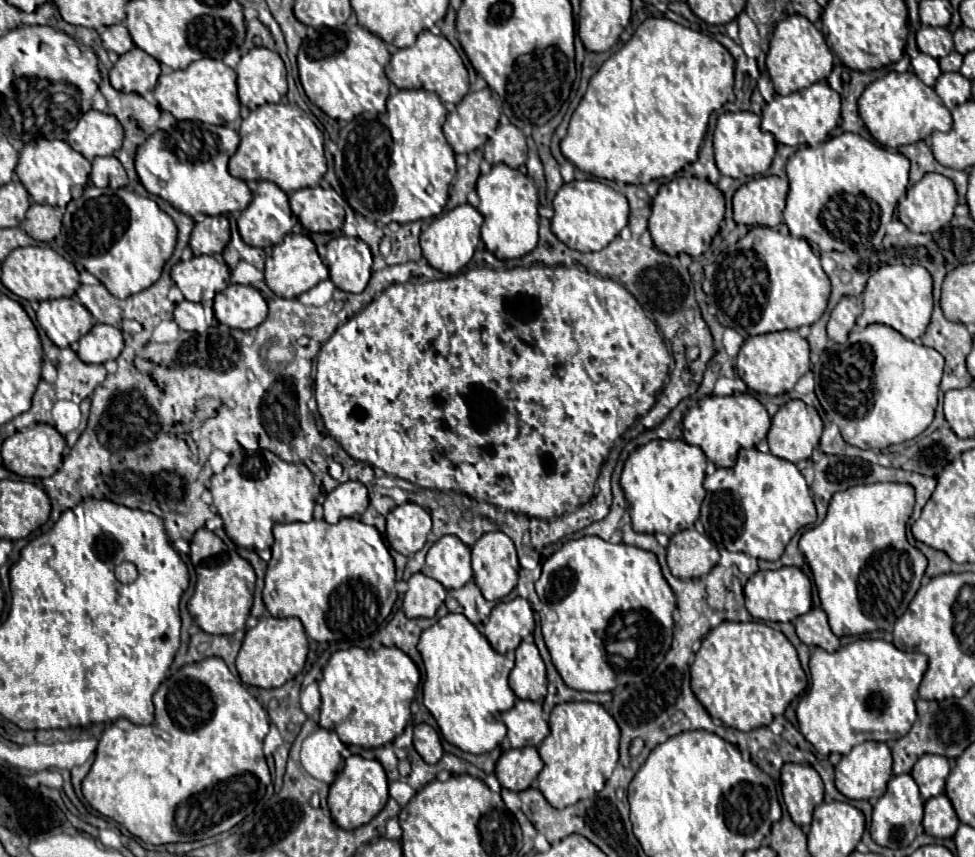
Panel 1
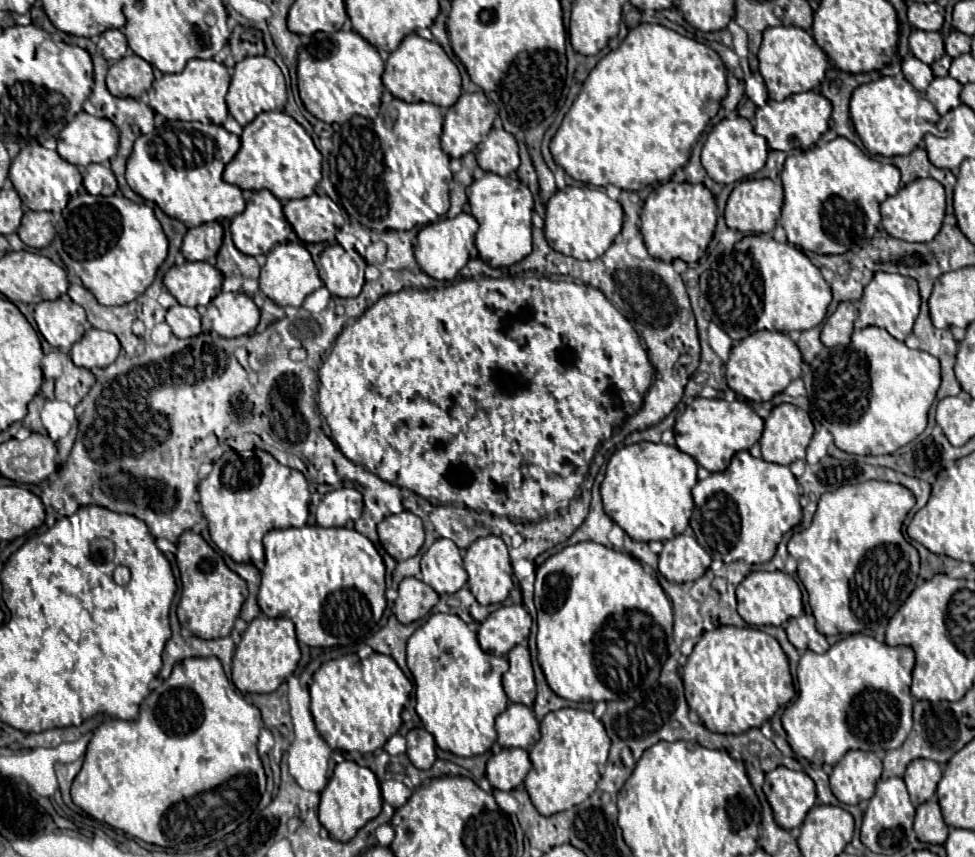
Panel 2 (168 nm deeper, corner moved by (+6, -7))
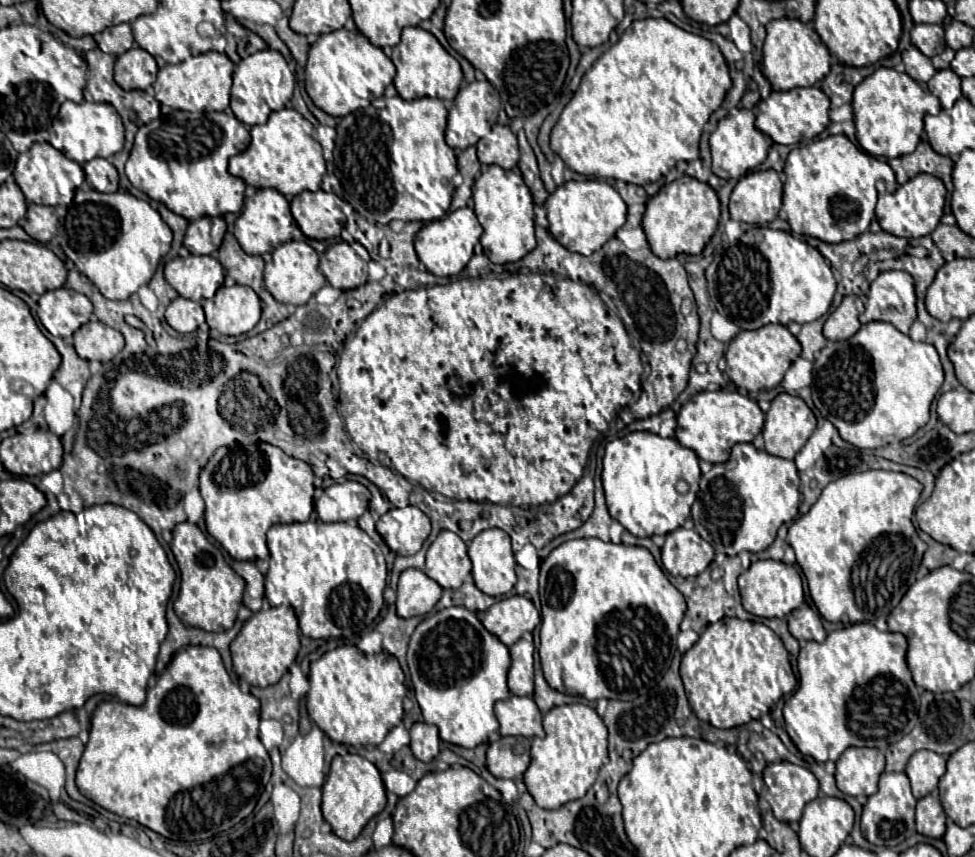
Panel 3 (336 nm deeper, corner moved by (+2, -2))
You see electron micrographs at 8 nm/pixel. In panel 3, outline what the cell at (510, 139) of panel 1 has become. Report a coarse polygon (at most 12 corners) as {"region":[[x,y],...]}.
{"region":[[496,123],[478,143],[482,165],[512,169],[518,139],[508,125]]}

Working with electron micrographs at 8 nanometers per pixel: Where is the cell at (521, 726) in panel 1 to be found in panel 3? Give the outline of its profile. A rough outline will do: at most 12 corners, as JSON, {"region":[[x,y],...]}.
{"region":[[532,697],[496,703],[500,735],[542,737]]}

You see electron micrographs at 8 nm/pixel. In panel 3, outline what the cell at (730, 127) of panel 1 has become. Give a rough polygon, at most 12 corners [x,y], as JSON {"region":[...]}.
{"region":[[738,109],[710,135],[712,173],[740,179],[768,155],[754,113]]}

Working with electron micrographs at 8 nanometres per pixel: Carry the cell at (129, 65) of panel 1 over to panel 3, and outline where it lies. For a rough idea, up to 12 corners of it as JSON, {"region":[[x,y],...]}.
{"region":[[140,47],[122,53],[114,81],[126,91],[156,81],[154,57]]}

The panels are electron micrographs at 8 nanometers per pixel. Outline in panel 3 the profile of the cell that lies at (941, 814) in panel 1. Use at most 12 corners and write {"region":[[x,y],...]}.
{"region":[[934,795],[916,805],[916,829],[942,837],[946,813]]}

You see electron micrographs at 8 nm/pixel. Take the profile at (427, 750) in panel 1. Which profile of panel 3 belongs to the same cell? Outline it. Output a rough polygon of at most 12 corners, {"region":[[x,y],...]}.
{"region":[[414,723],[410,749],[430,763],[440,753],[438,727]]}

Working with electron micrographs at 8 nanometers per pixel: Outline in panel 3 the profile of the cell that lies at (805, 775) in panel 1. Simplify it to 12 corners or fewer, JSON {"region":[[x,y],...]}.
{"region":[[766,765],[764,799],[778,821],[800,821],[816,799],[812,771]]}

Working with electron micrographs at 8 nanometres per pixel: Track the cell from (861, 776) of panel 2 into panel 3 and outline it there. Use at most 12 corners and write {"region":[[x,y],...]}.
{"region":[[848,747],[836,761],[846,795],[872,795],[884,753]]}

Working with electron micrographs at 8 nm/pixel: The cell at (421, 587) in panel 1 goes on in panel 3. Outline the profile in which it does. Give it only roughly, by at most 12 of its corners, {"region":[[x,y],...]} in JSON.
{"region":[[418,569],[398,581],[398,617],[426,615],[442,587]]}

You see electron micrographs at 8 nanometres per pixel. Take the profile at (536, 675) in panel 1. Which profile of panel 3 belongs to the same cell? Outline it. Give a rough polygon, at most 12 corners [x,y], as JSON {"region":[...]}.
{"region":[[524,635],[510,647],[512,695],[534,693],[534,645]]}

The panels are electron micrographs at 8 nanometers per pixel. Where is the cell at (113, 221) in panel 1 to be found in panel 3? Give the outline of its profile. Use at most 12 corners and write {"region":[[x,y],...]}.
{"region":[[78,187],[66,257],[106,299],[148,285],[170,251],[158,211]]}

